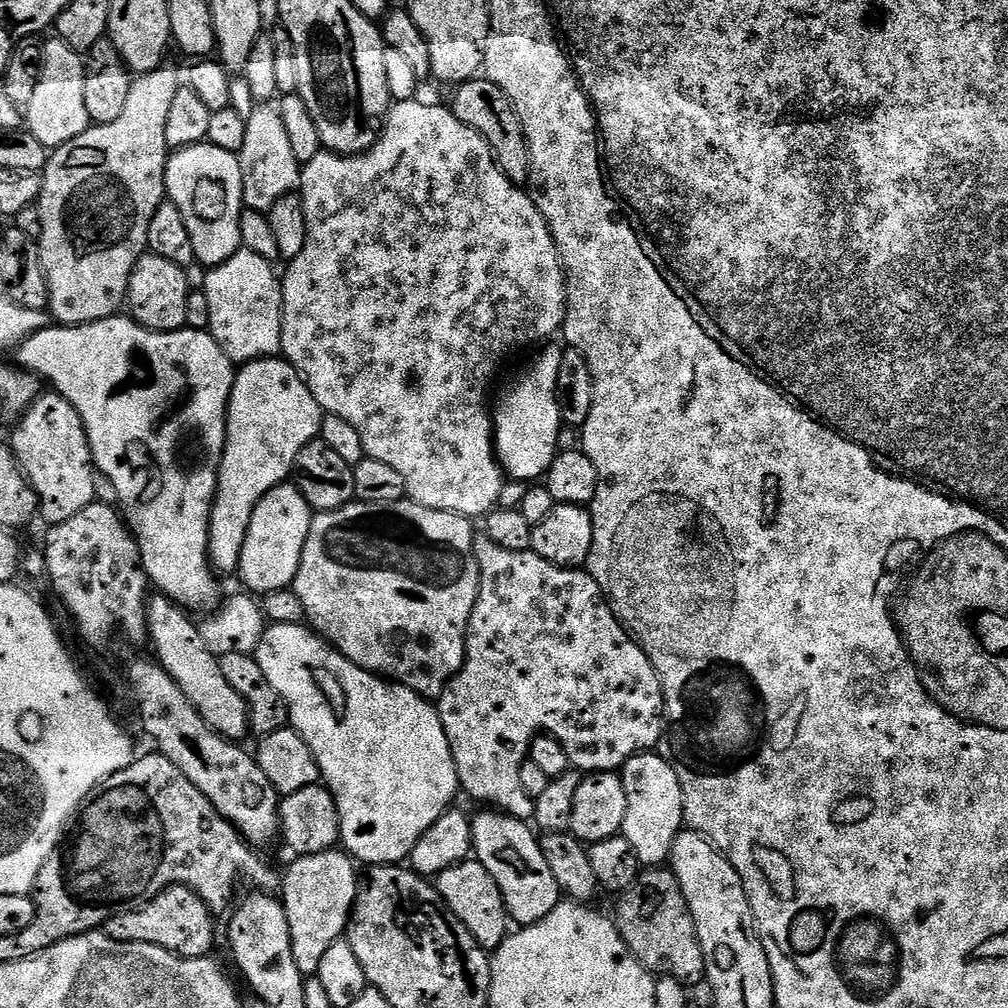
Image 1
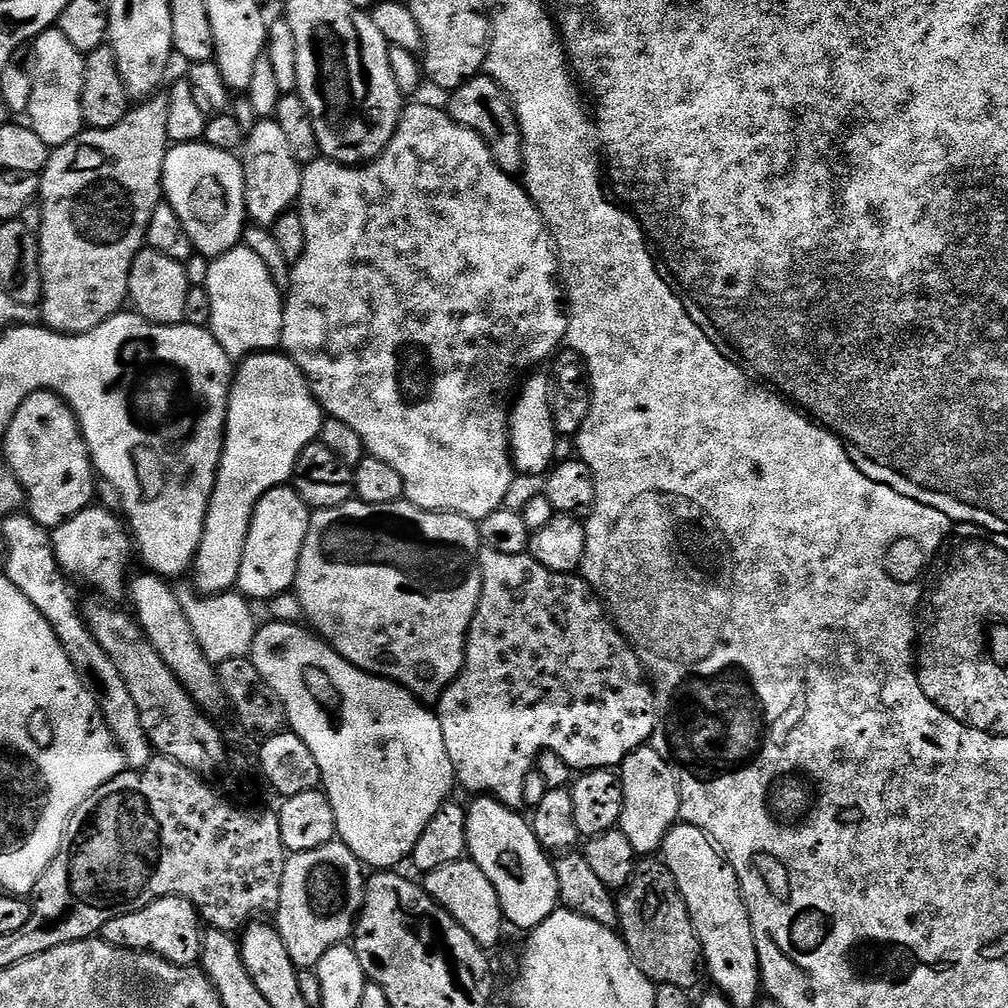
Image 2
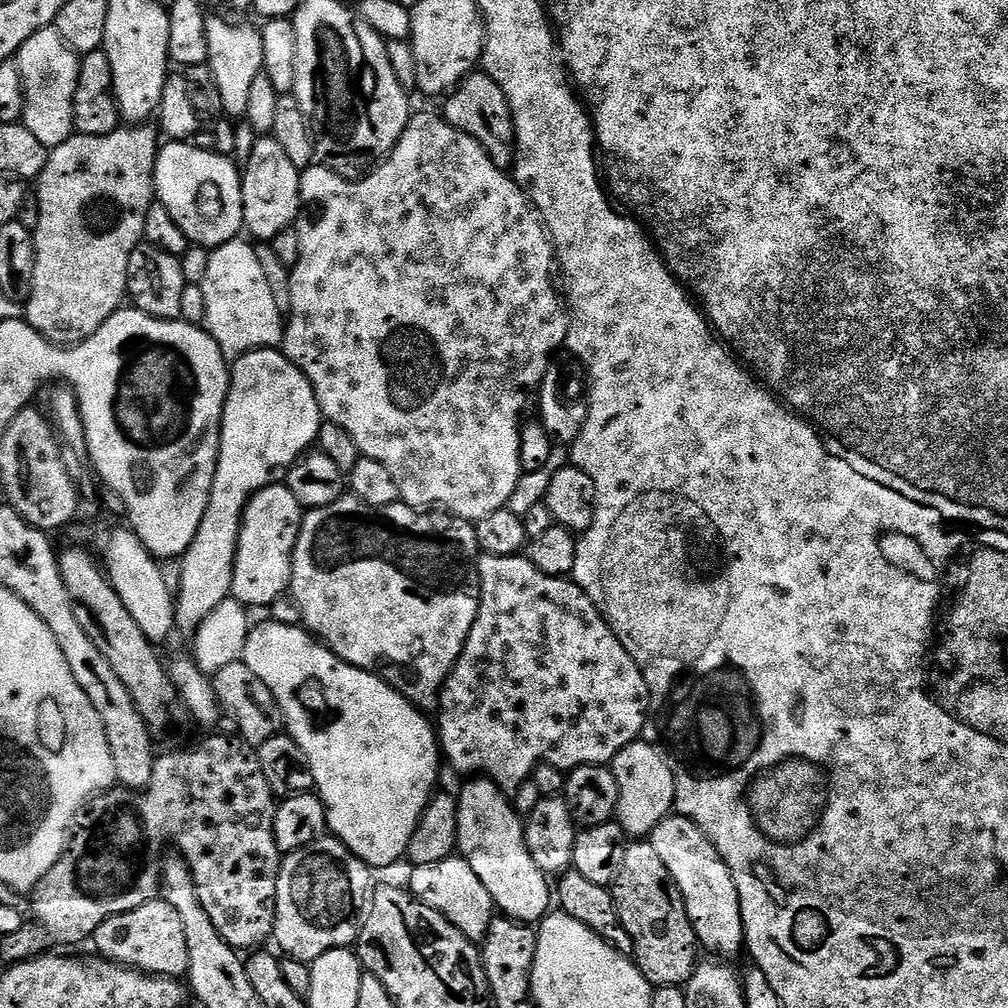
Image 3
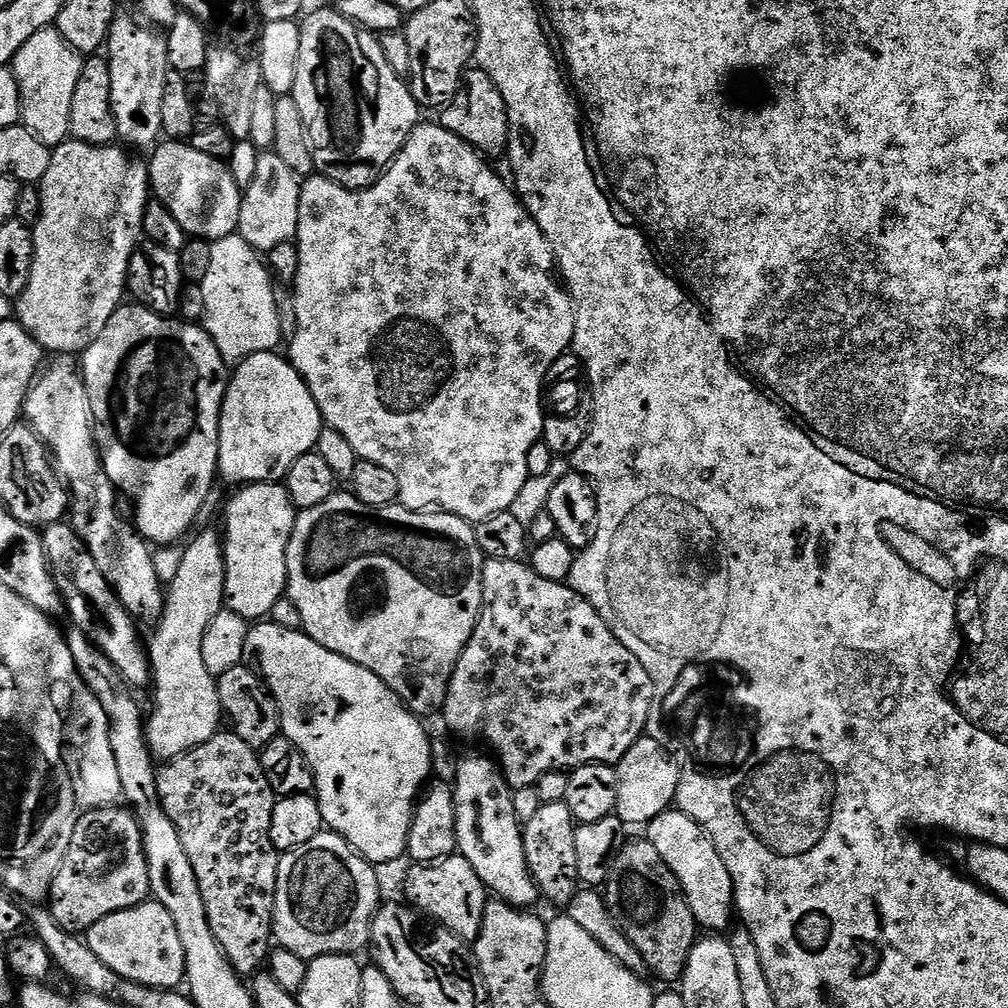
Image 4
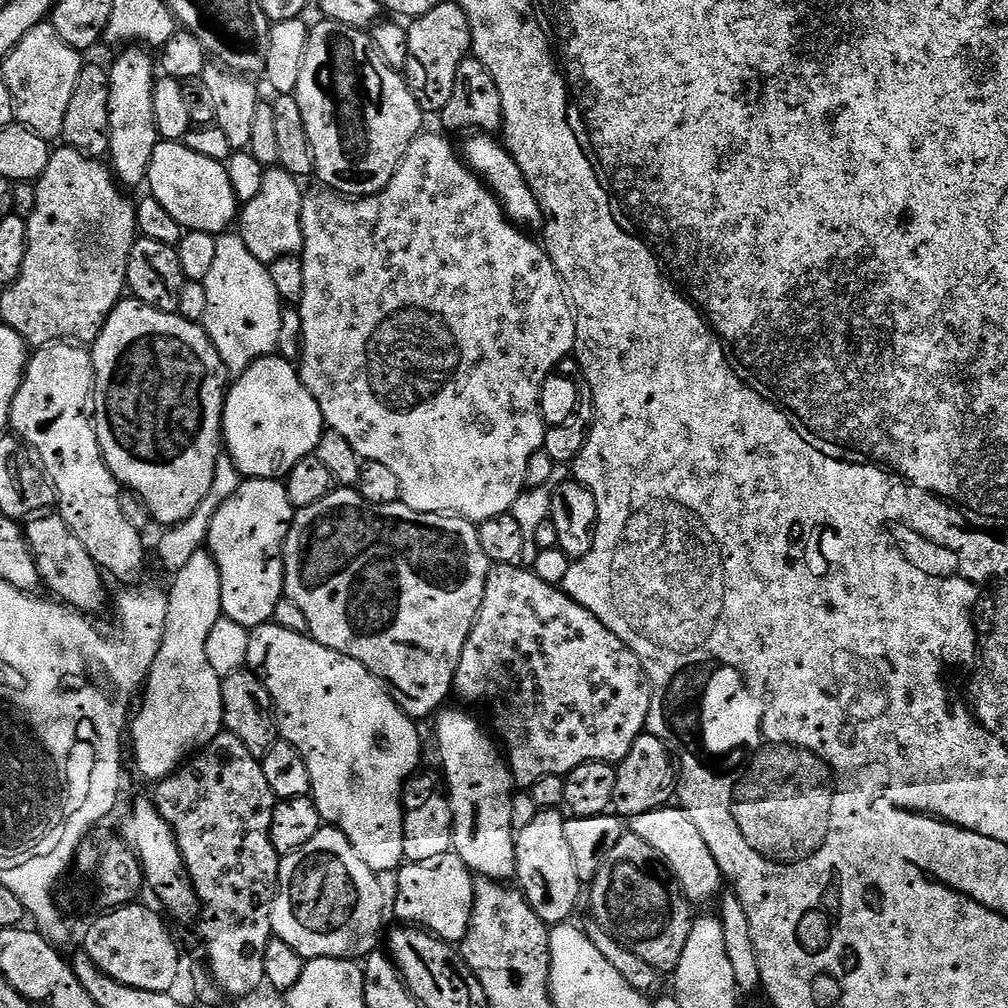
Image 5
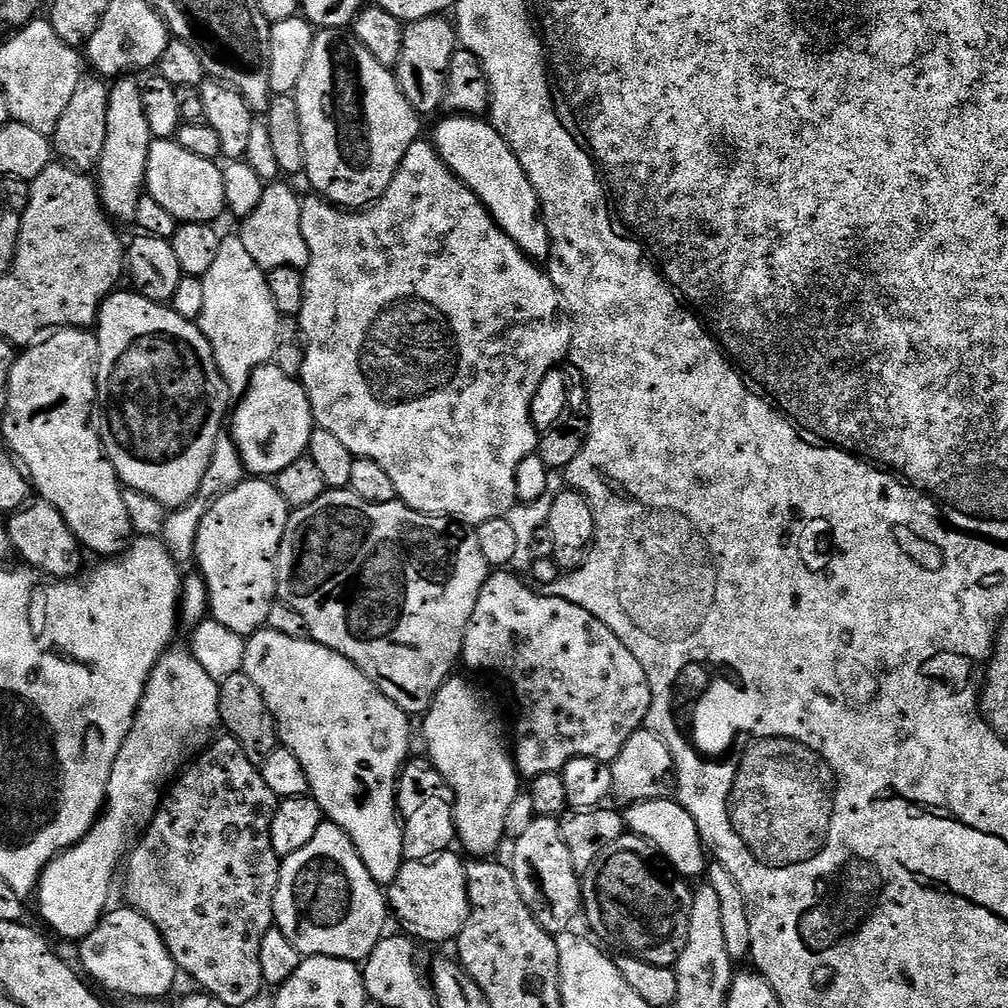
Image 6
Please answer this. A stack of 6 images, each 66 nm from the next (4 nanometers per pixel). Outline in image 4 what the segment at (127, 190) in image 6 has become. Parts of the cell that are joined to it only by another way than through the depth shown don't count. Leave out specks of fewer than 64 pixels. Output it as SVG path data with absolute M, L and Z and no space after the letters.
M120 14L110 26L106 59L110 66L110 98L114 110L116 135L121 141L125 140L125 142L123 141L125 145L133 144L133 146L128 145L133 149L148 147L151 149L162 136L162 97L166 94L166 78L170 71L168 41L155 27L141 22L135 15L124 16L124 14Z

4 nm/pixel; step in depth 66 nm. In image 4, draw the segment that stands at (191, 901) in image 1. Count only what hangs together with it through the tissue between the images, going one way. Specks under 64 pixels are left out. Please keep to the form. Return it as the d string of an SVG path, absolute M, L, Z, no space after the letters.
M154 898L134 905L133 908L118 910L102 918L102 922L94 922L94 926L86 933L86 939L90 950L98 954L99 960L106 962L106 966L110 966L110 970L114 970L114 974L118 974L124 980L147 988L169 990L179 989L185 983L186 954L182 951L182 938L178 935L178 926L174 926L174 914L170 914L170 910L166 910L166 906L162 906Z

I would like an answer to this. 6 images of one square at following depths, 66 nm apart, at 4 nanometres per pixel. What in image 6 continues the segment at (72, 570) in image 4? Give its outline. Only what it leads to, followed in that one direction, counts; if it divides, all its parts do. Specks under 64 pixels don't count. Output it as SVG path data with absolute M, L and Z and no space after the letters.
M37 499L7 517L9 541L12 543L11 551L25 560L29 569L43 574L52 580L70 580L81 575L80 555L82 549L76 536L66 526L66 518L54 506L46 501Z

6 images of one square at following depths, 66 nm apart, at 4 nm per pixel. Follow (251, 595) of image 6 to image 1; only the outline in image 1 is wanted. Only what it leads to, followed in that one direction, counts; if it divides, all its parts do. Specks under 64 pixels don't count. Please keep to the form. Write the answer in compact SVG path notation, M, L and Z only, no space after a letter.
M292 482L278 485L265 494L262 502L258 502L250 518L246 546L242 546L238 569L238 577L240 576L241 582L248 587L245 589L249 593L263 594L295 585L313 515L312 507L306 502L306 498L302 498L302 494Z

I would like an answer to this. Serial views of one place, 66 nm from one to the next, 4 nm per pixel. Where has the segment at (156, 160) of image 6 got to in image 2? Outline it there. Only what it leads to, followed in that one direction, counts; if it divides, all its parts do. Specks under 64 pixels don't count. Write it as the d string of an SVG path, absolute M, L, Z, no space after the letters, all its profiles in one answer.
M203 142L169 147L164 163L164 196L174 214L182 218L182 226L186 226L186 234L190 234L192 247L199 255L215 258L241 243L246 227L244 165L233 153L211 148Z

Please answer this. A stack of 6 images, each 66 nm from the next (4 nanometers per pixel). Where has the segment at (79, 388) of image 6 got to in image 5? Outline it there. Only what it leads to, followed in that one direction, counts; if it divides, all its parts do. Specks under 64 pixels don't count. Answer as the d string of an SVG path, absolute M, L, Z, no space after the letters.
M61 342L35 349L28 357L24 381L12 403L10 428L29 449L34 450L35 459L56 492L55 507L59 516L66 526L70 526L70 530L74 530L78 542L86 546L90 558L94 558L94 562L109 577L132 580L144 568L144 540L140 537L143 536L141 529L130 526L126 514L122 514L122 486L106 466L100 449L96 426L90 415L94 404L93 374L92 353L87 347L75 342Z

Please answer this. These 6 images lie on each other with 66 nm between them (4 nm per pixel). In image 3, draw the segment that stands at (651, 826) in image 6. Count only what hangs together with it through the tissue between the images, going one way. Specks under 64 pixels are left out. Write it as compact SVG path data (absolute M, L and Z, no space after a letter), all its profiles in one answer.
M673 814L656 827L650 842L654 850L658 850L666 870L670 870L670 878L674 878L683 901L686 902L686 912L700 946L722 955L719 956L722 958L742 952L745 945L744 923L738 890L722 854L718 854L710 838L706 838L704 831L693 820Z

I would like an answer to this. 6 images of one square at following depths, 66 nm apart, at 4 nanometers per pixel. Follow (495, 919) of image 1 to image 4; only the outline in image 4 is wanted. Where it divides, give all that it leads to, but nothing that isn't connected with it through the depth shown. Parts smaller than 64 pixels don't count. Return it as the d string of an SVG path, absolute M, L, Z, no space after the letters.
M453 854L429 864L413 863L411 867L404 880L407 903L427 919L451 930L460 940L476 941L482 930L482 918L490 893L468 859Z

